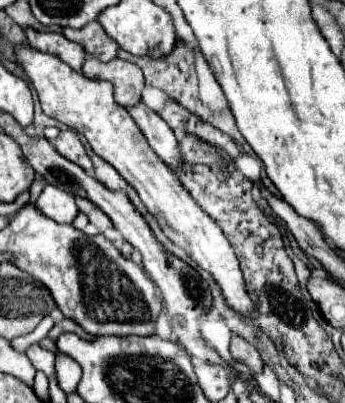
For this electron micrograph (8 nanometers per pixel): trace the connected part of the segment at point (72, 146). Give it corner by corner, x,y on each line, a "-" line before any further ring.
61,131
57,135
57,139
51,141
51,145
57,149
57,153
61,153
65,159
73,161
75,165
79,165
81,169
85,169
87,173
93,171
93,163
87,157
87,153
85,153
79,137
73,131

